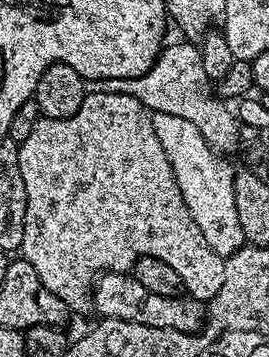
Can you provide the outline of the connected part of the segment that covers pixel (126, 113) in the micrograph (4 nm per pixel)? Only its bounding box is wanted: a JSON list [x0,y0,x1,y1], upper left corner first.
[19,93,227,309]

